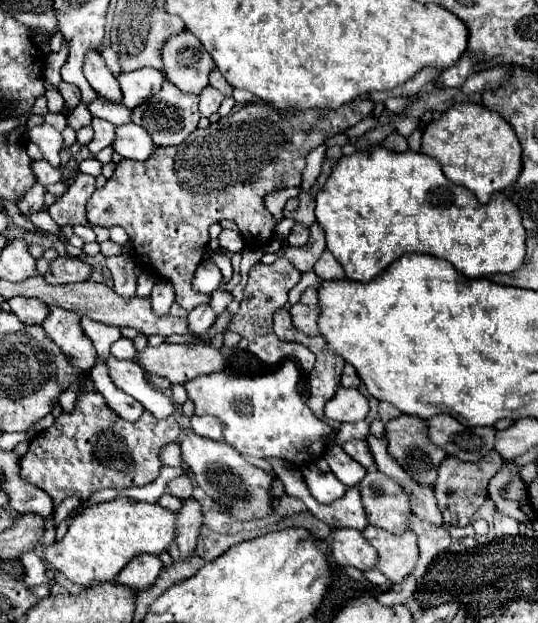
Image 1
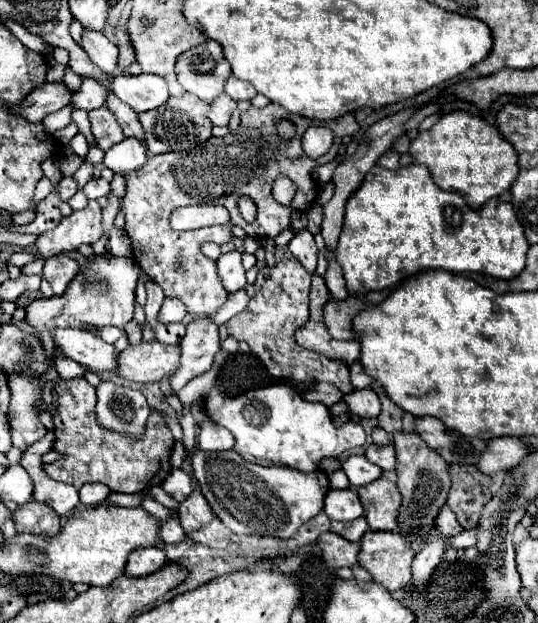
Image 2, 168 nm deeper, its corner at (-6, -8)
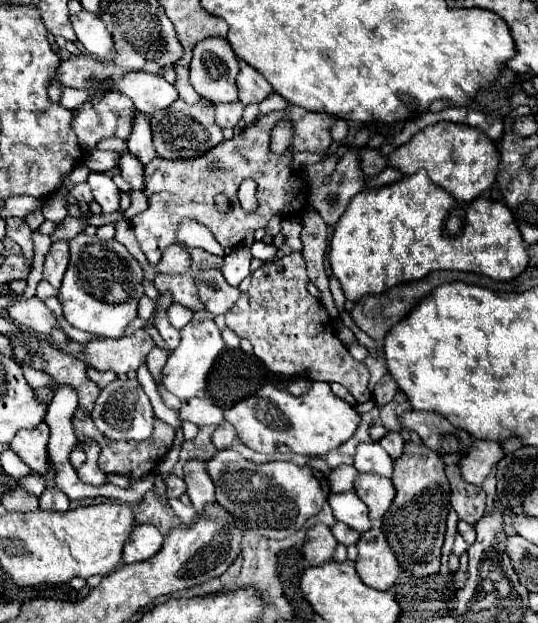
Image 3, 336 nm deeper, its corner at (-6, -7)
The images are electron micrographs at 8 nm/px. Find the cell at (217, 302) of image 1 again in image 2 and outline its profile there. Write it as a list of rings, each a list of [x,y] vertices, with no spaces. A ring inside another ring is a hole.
[[[245,289],[235,291],[235,293],[229,293],[225,305],[221,305],[221,307],[217,309],[217,313],[211,315],[211,319],[213,319],[217,325],[223,325],[223,323],[229,321],[229,317],[241,313],[241,311],[247,307],[247,303],[249,303],[249,295],[245,293]]]

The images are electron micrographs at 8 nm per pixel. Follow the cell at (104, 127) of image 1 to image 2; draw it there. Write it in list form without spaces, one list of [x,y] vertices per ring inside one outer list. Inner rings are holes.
[[[107,107],[89,111],[89,121],[91,121],[91,131],[93,131],[95,139],[97,139],[97,145],[103,151],[107,151],[111,145],[125,139],[119,123],[115,121],[115,115]]]

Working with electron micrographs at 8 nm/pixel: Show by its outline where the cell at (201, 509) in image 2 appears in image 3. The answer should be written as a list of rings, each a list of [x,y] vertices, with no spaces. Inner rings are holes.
[[[191,458],[185,464],[185,484],[187,484],[187,494],[191,498],[195,512],[203,512],[205,506],[215,502],[215,486],[207,476],[203,462]]]

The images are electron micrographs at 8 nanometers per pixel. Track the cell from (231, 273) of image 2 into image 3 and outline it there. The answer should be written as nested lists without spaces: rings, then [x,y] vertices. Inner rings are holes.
[[[237,246],[225,256],[225,266],[223,266],[223,276],[231,286],[239,286],[243,278],[249,276],[249,262],[251,262],[251,252],[247,246]]]

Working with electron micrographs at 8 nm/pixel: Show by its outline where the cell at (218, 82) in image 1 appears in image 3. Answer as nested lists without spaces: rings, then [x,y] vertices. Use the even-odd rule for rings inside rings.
[[[239,60],[239,74],[237,74],[237,90],[239,90],[239,100],[243,104],[259,104],[267,94],[273,92],[273,88],[267,84],[267,80],[255,72],[249,64],[245,64],[243,60]]]

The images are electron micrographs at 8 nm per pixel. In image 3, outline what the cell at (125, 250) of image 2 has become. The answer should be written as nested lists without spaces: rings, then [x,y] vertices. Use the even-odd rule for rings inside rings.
[[[89,174],[87,178],[91,192],[93,192],[93,200],[101,206],[103,214],[111,214],[115,210],[119,210],[119,188],[113,184],[113,180],[107,174]]]

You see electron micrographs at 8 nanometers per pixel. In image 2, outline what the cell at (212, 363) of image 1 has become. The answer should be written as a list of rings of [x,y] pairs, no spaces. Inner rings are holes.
[[[157,339],[153,341],[139,341],[137,345],[129,345],[119,353],[119,377],[125,381],[139,381],[139,383],[149,383],[149,381],[161,381],[163,377],[171,377],[175,369],[179,367],[179,347],[177,345],[163,345]]]

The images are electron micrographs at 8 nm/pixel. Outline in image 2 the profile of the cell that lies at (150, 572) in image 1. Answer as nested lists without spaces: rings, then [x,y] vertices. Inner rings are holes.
[[[151,547],[151,549],[137,549],[135,553],[131,553],[131,557],[127,557],[127,565],[125,565],[125,575],[127,577],[143,577],[143,575],[151,575],[155,571],[159,571],[165,563],[165,551],[159,547]]]

